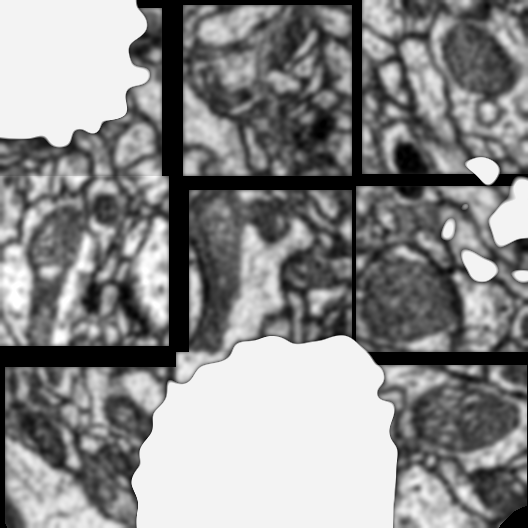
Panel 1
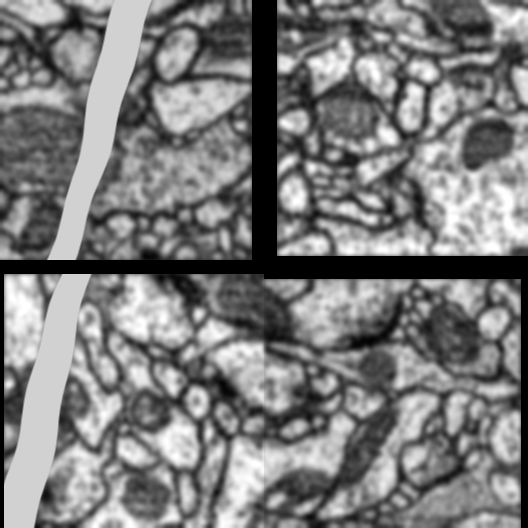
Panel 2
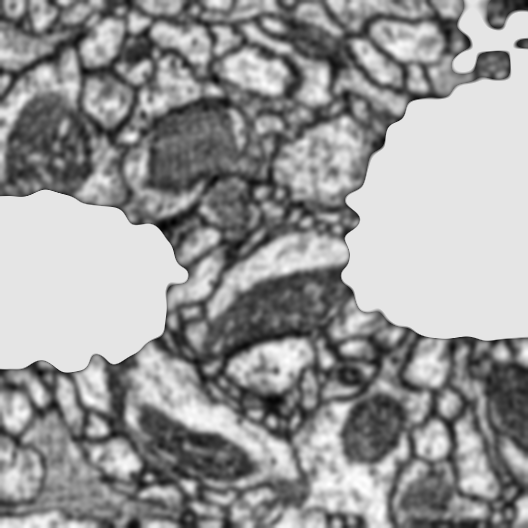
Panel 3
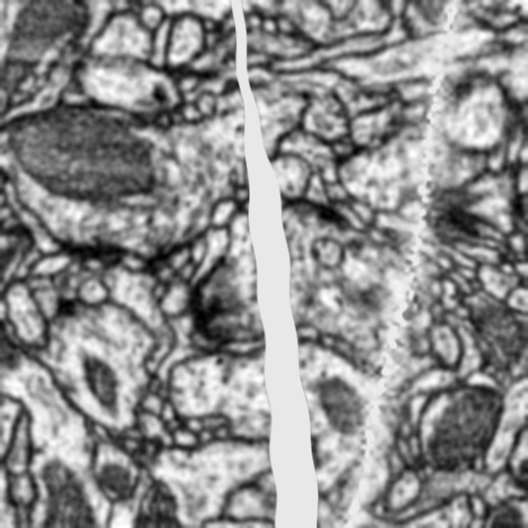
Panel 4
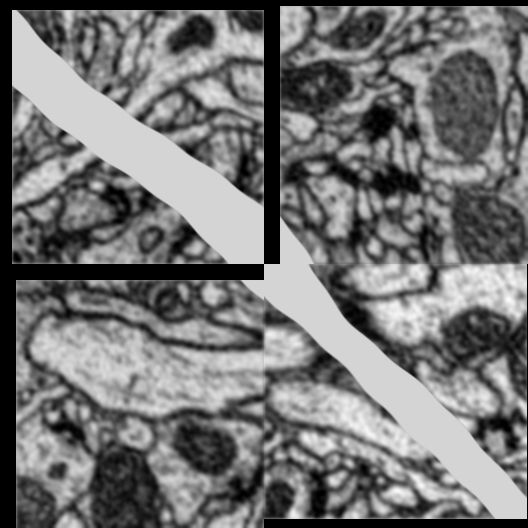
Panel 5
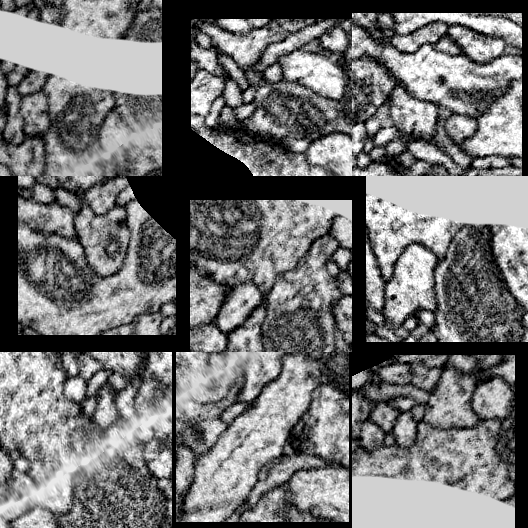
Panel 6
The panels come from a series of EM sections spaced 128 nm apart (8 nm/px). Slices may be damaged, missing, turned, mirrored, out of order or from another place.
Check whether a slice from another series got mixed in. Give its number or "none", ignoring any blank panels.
5

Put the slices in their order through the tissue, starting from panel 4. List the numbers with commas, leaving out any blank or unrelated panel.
4, 2, 6, 3, 1

